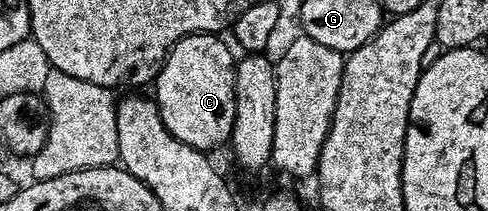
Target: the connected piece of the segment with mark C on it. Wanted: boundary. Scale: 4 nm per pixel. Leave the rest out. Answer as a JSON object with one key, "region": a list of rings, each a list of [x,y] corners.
{"region":[[[215,33],[187,35],[180,39],[167,53],[158,75],[153,80],[153,98],[159,105],[159,112],[173,137],[185,141],[185,145],[193,145],[199,151],[210,152],[210,147],[219,147],[228,142],[233,129],[235,116],[235,64],[236,56],[231,56],[232,48],[219,40]]]}

